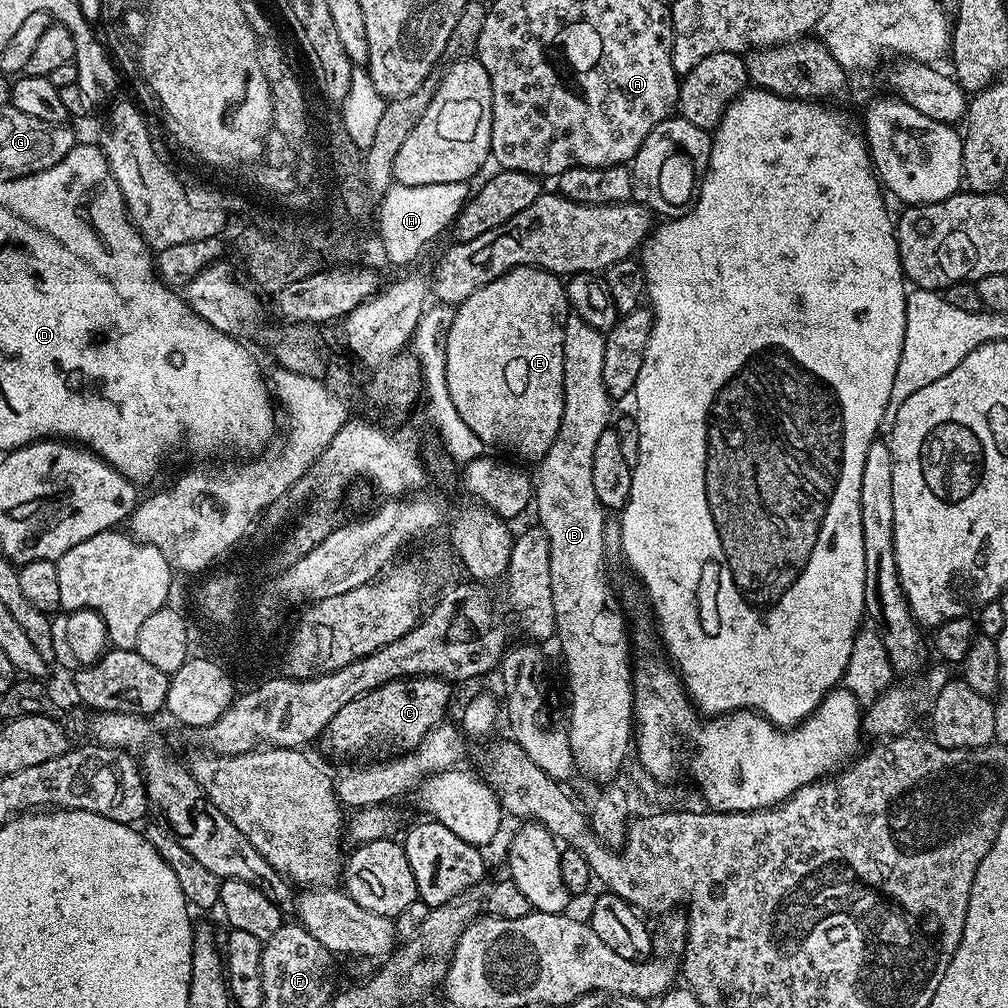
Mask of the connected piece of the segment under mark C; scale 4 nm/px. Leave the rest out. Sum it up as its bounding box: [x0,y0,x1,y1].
[322,676,453,756]

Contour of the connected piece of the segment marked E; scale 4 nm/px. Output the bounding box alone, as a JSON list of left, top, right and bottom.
[446,268,570,462]

